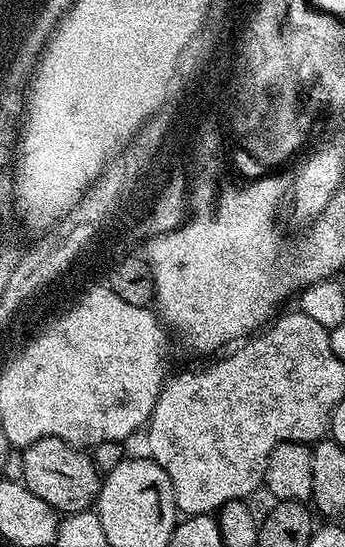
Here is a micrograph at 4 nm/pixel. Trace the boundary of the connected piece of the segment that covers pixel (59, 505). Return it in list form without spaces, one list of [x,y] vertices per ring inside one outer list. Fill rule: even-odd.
[[[42,438],[26,447],[23,454],[23,485],[60,515],[79,514],[98,499],[101,475],[91,461],[90,453],[80,447],[70,446],[60,438]]]

